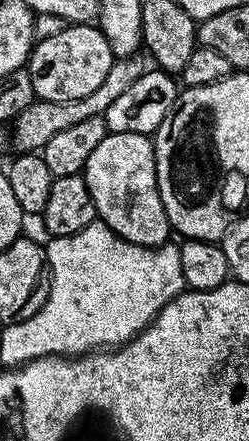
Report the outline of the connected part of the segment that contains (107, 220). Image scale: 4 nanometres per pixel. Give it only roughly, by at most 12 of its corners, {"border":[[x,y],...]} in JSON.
{"border":[[108,133],[81,172],[95,214],[121,239],[172,234],[155,144]]}

